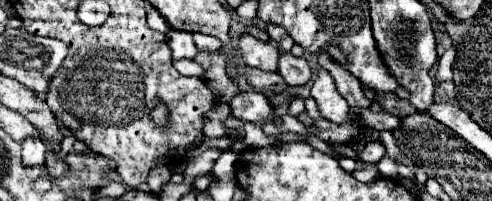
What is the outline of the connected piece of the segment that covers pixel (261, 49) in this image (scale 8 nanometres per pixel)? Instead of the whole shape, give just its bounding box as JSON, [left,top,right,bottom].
[235,34,279,72]

